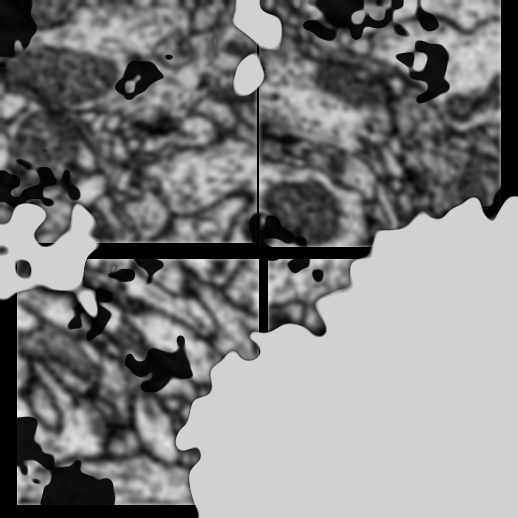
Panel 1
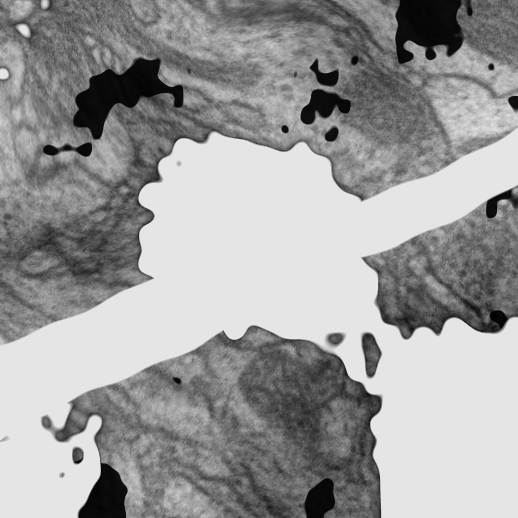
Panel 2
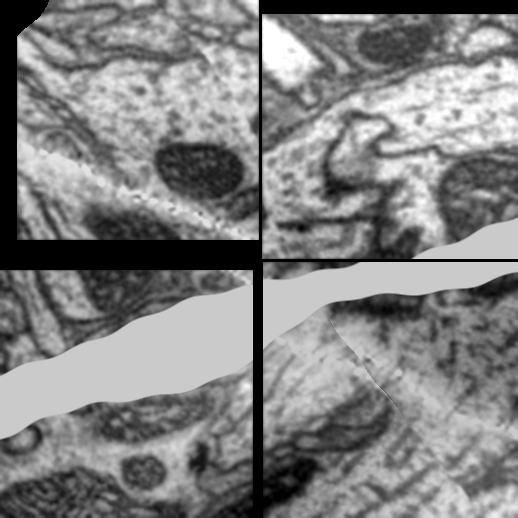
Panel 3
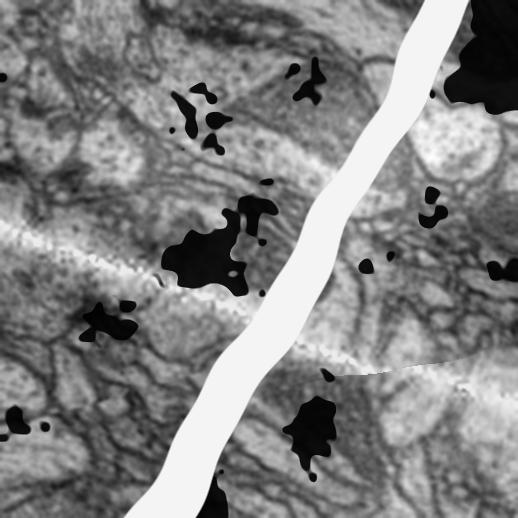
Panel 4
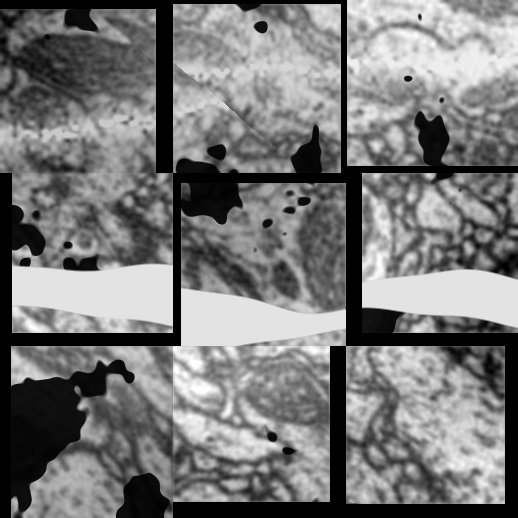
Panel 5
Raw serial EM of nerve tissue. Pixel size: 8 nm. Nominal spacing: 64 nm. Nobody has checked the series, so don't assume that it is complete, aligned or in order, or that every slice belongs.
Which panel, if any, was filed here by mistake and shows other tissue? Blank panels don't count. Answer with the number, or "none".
3

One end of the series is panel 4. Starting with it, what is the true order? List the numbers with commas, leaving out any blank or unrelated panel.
4, 5, 2, 1

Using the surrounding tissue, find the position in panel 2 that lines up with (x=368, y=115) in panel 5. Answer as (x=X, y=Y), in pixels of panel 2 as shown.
(x=370, y=165)

